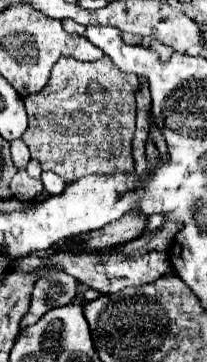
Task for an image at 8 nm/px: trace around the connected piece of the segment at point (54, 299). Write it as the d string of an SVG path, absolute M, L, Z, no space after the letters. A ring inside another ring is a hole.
M49 269L47 273L41 273L37 279L37 287L31 291L31 307L21 319L21 327L37 323L49 309L57 305L69 305L77 297L77 285L75 277Z

